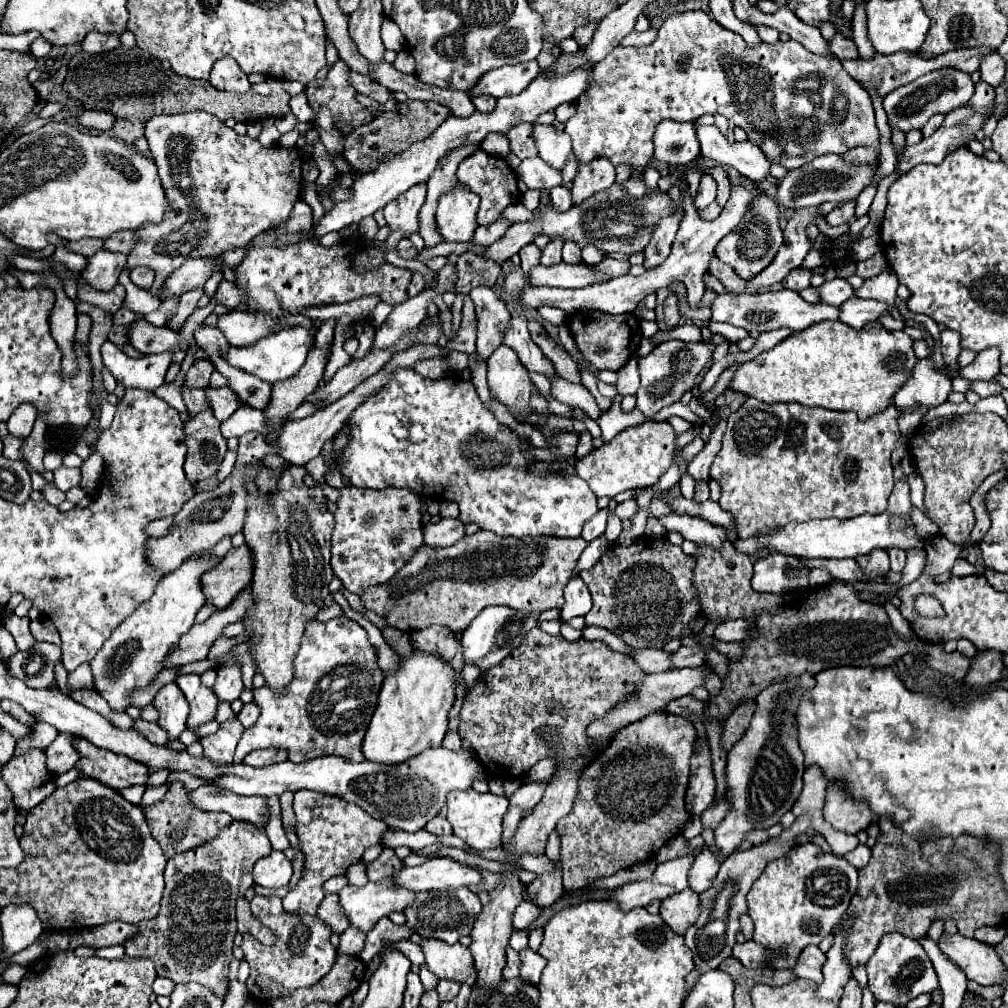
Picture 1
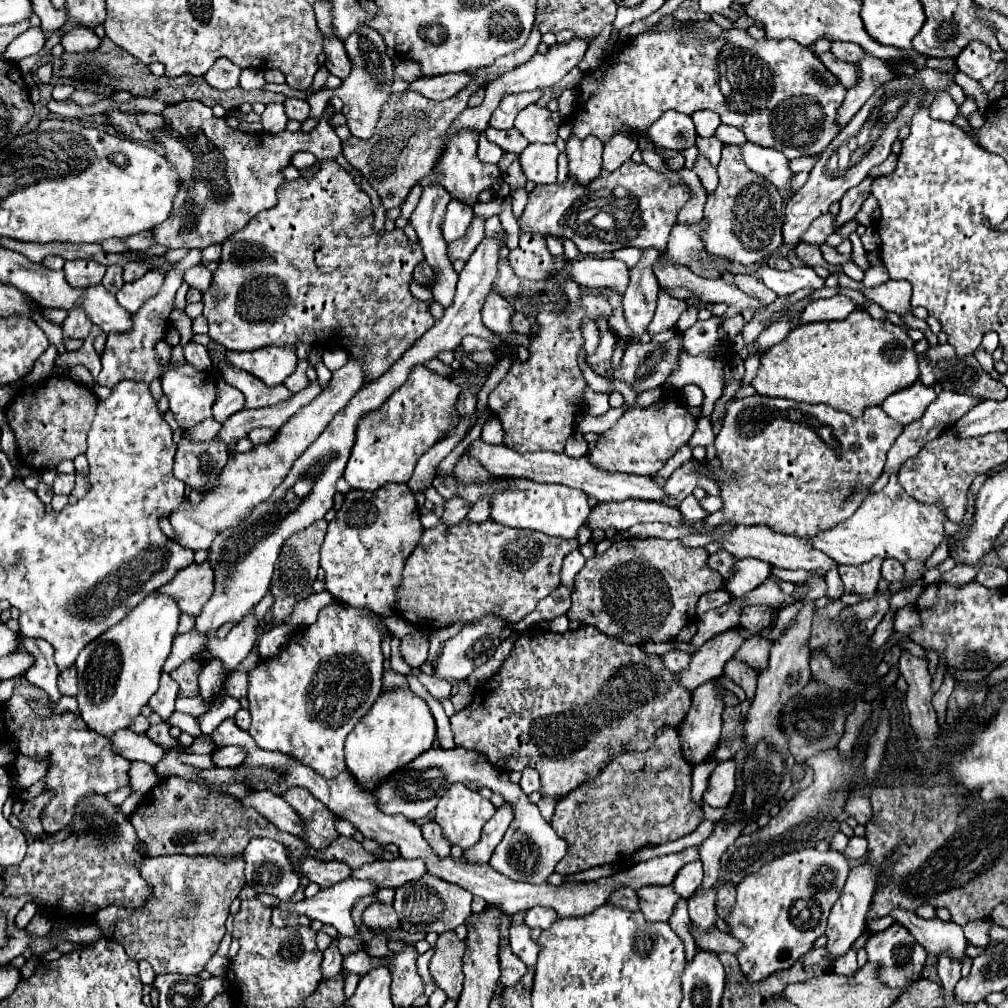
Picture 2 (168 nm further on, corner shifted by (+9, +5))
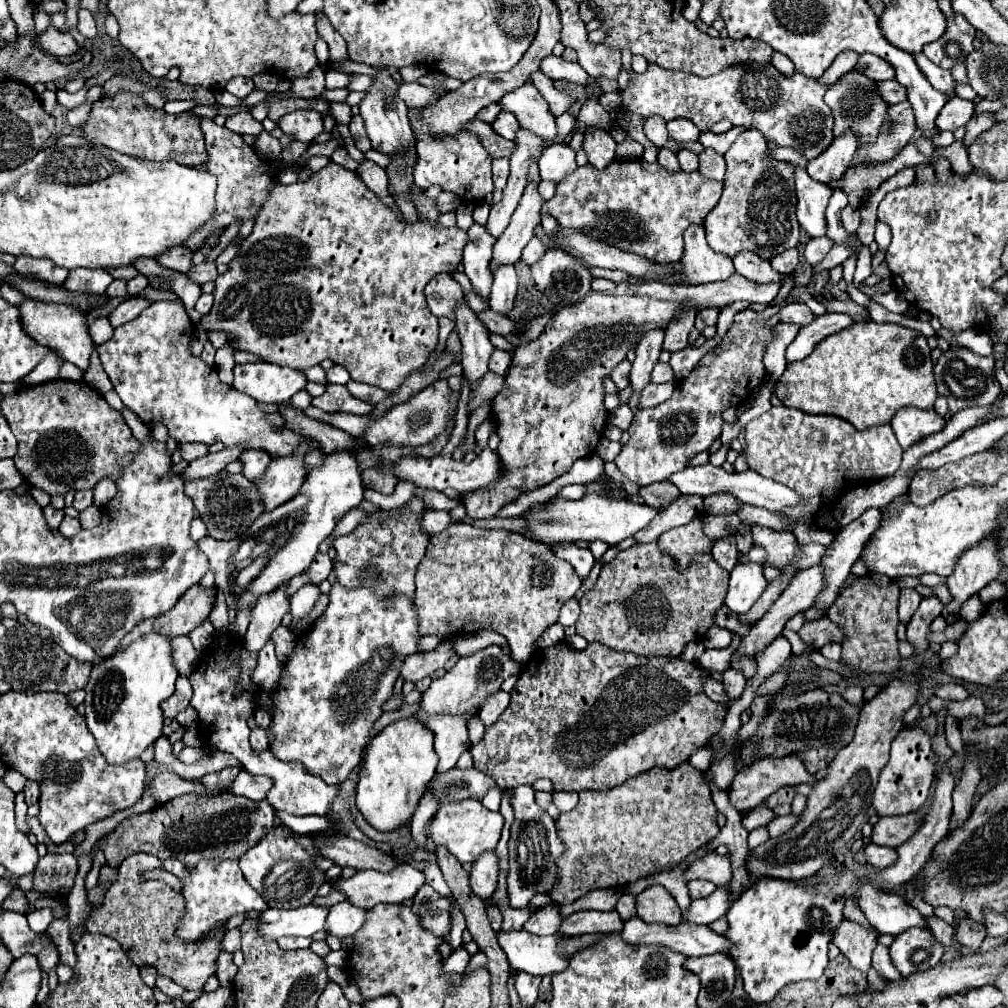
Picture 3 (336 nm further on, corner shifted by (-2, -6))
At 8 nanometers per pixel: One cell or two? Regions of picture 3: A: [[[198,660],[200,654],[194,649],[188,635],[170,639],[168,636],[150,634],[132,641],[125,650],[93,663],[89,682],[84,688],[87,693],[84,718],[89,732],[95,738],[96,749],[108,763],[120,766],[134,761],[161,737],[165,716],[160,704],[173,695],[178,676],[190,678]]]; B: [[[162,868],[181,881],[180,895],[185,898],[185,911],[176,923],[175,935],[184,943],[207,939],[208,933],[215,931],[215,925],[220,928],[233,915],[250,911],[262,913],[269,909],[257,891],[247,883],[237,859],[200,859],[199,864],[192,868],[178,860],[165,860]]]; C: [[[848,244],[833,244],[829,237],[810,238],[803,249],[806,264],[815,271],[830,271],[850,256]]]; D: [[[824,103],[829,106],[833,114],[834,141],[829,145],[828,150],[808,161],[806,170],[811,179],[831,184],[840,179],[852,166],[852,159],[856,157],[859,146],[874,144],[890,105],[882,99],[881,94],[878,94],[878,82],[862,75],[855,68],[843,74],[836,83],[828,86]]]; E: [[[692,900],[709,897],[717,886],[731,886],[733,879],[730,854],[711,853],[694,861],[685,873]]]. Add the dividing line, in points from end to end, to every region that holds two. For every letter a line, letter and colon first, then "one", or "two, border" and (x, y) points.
A: two, border (170, 639), (171, 657), (178, 675)
B: one
C: two, border (834, 244), (822, 259), (812, 266)
D: two, border (834, 138), (850, 130), (856, 134), (859, 145)
E: two, border (688, 881), (693, 878), (701, 878), (710, 880), (716, 886)

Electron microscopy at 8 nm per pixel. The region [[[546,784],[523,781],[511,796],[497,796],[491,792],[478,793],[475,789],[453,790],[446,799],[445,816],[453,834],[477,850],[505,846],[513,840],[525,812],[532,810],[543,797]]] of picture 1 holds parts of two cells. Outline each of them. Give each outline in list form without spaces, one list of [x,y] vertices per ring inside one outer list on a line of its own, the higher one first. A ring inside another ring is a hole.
[[[523,781],[519,789],[508,797],[509,805],[502,821],[501,846],[508,845],[513,840],[525,812],[532,810],[541,801],[547,785],[547,783]]]
[[[475,789],[453,790],[446,799],[445,816],[453,834],[477,850],[490,850],[501,846],[503,816],[507,813],[508,797],[491,792],[478,793]]]

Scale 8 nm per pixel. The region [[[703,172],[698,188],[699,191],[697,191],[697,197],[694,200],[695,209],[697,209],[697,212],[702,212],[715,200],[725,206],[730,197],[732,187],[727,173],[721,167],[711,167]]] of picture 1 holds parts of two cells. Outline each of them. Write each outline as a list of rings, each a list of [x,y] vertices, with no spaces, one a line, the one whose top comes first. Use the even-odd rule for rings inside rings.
[[[711,167],[707,170],[708,176],[715,179],[718,189],[716,195],[717,203],[725,206],[731,193],[732,183],[728,179],[727,173],[721,167]]]
[[[707,170],[703,172],[704,174],[698,188],[699,191],[697,191],[697,197],[694,200],[694,207],[697,209],[697,212],[702,212],[710,203],[716,200],[718,189],[715,179],[708,176]]]

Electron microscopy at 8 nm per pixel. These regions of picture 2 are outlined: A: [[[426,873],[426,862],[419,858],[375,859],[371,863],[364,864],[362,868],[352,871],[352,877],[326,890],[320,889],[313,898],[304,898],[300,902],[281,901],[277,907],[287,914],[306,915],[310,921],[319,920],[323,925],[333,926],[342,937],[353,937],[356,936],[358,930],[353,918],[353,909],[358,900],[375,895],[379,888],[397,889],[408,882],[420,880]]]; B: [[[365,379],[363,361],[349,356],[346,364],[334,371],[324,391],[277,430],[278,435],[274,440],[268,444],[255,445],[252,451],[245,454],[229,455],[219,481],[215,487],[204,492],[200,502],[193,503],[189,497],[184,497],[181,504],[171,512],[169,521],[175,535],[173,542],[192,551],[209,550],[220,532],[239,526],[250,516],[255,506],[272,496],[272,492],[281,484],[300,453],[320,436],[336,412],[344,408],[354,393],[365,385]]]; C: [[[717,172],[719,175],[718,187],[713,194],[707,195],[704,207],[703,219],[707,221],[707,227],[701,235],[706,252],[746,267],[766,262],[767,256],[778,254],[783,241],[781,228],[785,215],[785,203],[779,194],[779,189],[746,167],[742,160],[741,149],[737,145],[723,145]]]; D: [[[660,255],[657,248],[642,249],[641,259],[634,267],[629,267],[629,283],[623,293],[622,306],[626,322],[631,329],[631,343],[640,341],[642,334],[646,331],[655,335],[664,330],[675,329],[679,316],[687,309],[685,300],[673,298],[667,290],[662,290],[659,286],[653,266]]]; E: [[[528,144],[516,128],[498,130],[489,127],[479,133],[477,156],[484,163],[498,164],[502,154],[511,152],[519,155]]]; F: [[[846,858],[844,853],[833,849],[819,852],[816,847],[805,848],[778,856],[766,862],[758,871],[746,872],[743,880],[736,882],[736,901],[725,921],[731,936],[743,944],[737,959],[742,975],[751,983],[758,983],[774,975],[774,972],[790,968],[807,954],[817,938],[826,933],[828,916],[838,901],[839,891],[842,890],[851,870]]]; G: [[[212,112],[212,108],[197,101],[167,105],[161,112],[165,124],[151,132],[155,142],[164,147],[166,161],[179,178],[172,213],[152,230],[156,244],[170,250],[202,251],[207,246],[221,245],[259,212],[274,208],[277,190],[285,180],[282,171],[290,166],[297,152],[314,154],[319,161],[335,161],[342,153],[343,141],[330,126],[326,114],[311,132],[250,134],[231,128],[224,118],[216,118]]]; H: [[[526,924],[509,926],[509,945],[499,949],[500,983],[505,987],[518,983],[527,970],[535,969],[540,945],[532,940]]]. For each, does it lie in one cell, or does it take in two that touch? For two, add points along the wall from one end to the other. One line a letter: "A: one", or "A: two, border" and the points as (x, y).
A: two, border (350, 877), (370, 878), (378, 888)
B: one
C: one
D: two, border (662, 290), (657, 295), (656, 306), (647, 330)
E: two, border (484, 132), (485, 136), (504, 152)
F: one
G: one
H: two, border (510, 945), (511, 951), (527, 969)

